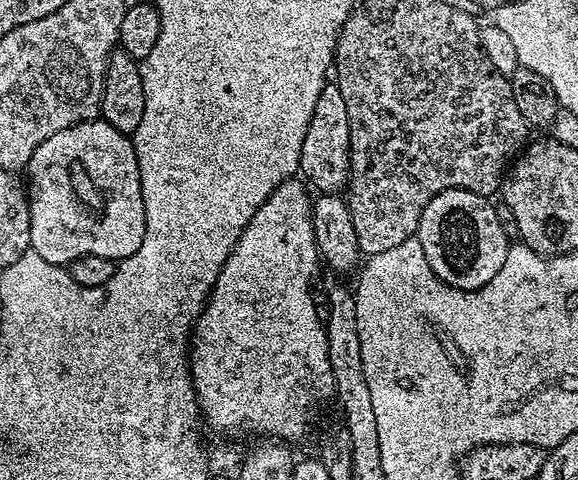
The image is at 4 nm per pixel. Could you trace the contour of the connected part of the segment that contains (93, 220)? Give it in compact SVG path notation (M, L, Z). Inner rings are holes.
M91 120L72 124L72 128L64 128L52 136L48 136L38 145L36 152L32 152L30 163L26 165L24 174L28 179L30 200L30 248L38 253L40 260L48 260L48 264L66 268L80 256L104 256L121 260L132 256L132 252L136 252L136 248L140 248L140 244L144 240L144 224L146 223L144 220L144 196L140 188L140 168L136 164L133 141L116 128L112 128L112 124L101 120Z

